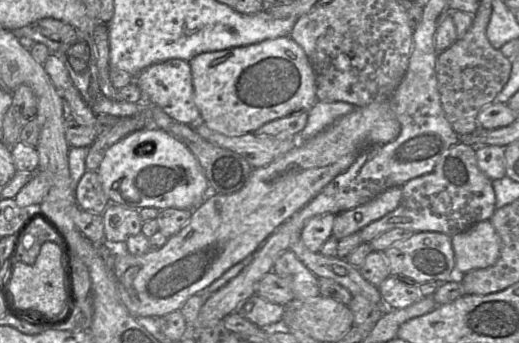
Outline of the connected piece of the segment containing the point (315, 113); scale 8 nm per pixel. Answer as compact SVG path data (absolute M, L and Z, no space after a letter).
M316 101L308 111L307 123L298 135L298 143L314 137L354 108L354 105L345 102Z

